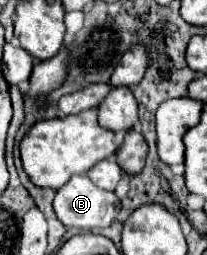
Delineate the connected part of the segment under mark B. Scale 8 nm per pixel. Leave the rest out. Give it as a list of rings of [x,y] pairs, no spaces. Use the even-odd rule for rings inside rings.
[[[72,176],[54,198],[58,220],[78,230],[106,228],[116,220],[118,210],[120,202],[116,194],[94,186],[86,176]]]

